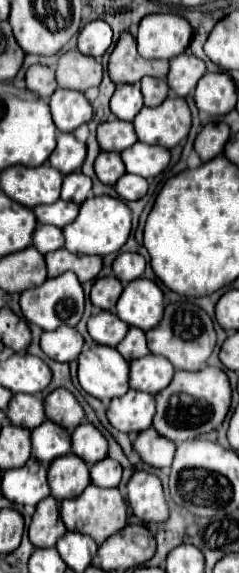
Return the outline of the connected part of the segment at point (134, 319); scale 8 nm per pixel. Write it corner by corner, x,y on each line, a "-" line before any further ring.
146,277
134,279
124,287
116,305
116,313
124,323
148,331
162,319
164,295
154,281

